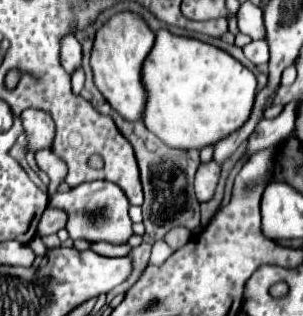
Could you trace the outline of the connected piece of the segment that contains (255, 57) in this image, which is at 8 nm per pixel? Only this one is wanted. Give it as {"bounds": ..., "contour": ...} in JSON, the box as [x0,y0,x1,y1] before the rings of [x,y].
{"bounds":[243,39,269,65],"contour":[[[265,39],[252,41],[243,47],[243,53],[255,65],[268,63],[269,47]]]}

